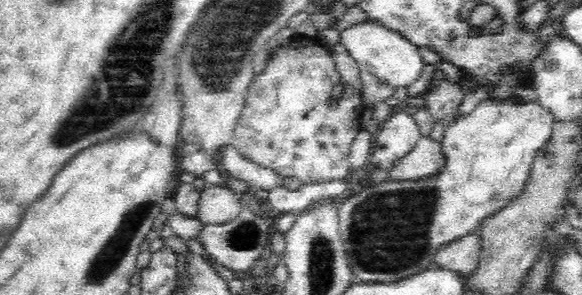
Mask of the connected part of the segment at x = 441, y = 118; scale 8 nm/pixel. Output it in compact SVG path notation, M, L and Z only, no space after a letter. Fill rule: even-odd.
M444 79L433 90L424 93L426 109L431 113L432 119L447 127L461 116L457 113L459 104L465 98L465 92L460 83Z

